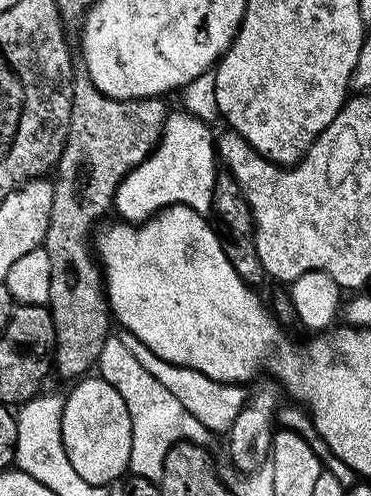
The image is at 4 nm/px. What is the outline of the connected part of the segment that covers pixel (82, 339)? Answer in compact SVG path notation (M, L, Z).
M84 72L74 73L73 95L71 96L71 124L67 132L65 147L55 165L55 183L53 199L51 200L51 216L47 224L43 248L47 256L51 256L51 296L47 303L53 323L55 324L55 350L53 351L53 366L55 374L68 380L77 380L88 375L96 367L104 341L111 335L111 315L109 300L105 296L103 275L100 265L91 253L91 230L89 225L100 210L114 205L117 186L126 174L138 162L155 149L161 139L161 129L165 126L167 109L166 99L132 98L119 100L109 98L90 80Z

